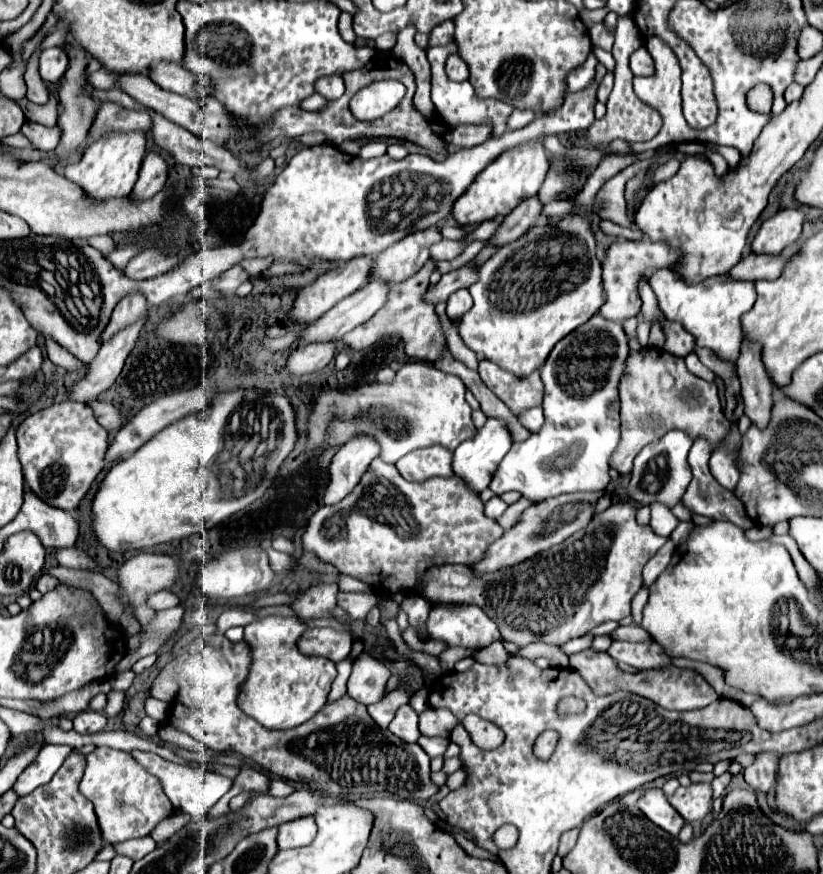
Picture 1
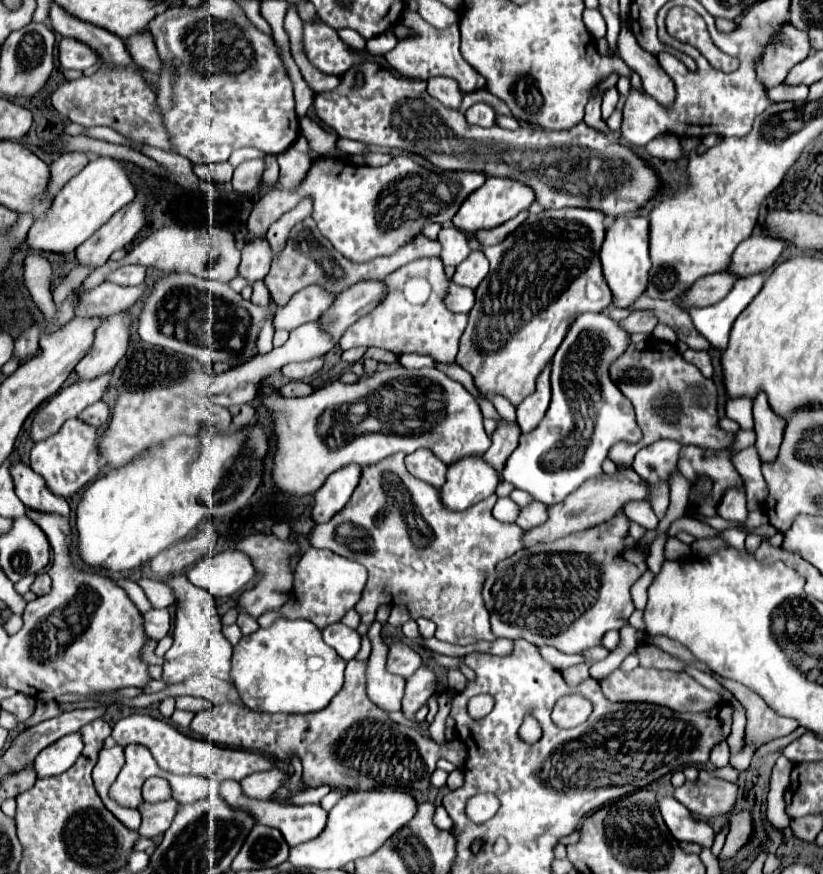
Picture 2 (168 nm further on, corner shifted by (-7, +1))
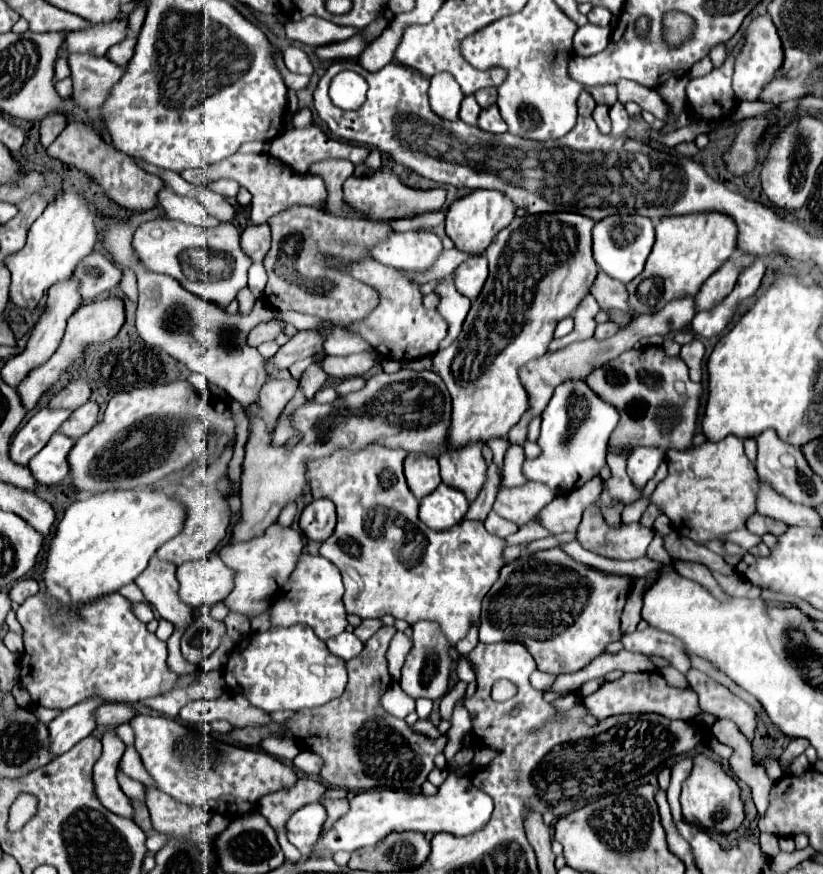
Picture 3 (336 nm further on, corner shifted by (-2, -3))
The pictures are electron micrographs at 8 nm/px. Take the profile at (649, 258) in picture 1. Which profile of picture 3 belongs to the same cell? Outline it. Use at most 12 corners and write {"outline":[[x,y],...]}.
{"outline":[[614,214],[592,230],[594,260],[628,284],[654,244],[646,216]]}

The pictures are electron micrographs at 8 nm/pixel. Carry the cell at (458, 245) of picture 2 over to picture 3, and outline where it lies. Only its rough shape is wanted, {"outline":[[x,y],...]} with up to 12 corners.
{"outline":[[430,230],[368,248],[382,264],[424,272],[442,252]]}

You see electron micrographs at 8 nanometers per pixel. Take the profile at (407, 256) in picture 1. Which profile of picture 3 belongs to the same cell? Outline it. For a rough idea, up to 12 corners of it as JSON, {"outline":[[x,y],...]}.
{"outline":[[316,330],[298,332],[264,364],[290,368],[322,348]]}

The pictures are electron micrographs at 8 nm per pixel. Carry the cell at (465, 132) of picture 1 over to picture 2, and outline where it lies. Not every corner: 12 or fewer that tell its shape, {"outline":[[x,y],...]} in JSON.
{"outline":[[477,102],[465,112],[469,124],[495,126],[497,114]]}

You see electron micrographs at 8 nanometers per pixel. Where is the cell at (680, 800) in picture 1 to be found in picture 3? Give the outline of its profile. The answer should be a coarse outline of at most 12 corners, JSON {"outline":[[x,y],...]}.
{"outline":[[694,756],[682,782],[684,820],[734,832],[746,818],[738,782]]}

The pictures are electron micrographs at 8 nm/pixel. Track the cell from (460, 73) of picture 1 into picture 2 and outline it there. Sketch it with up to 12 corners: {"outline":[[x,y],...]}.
{"outline":[[417,12],[385,60],[405,78],[451,76],[463,92],[485,86],[459,52],[459,28],[433,30]]}

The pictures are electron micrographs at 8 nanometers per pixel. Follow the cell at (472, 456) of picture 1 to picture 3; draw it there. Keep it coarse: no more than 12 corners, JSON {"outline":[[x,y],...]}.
{"outline":[[440,484],[420,500],[430,530],[448,530],[468,512],[464,494]]}

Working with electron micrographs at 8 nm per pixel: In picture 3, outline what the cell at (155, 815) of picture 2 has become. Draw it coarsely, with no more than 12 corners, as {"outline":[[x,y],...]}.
{"outline":[[118,764],[118,784],[126,796],[144,802],[144,784],[126,778]]}

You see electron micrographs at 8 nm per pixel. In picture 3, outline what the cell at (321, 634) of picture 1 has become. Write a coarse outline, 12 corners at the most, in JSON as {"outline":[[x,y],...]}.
{"outline":[[350,632],[326,640],[342,660],[356,658],[364,644]]}

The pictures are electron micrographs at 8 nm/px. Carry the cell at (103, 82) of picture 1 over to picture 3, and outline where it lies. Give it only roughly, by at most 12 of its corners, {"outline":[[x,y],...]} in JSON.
{"outline":[[60,54],[54,66],[54,78],[64,80],[70,76],[66,54]]}

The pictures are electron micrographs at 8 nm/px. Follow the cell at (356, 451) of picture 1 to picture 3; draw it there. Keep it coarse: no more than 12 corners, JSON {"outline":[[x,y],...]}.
{"outline":[[314,500],[300,514],[308,540],[324,542],[336,526],[328,500]]}

